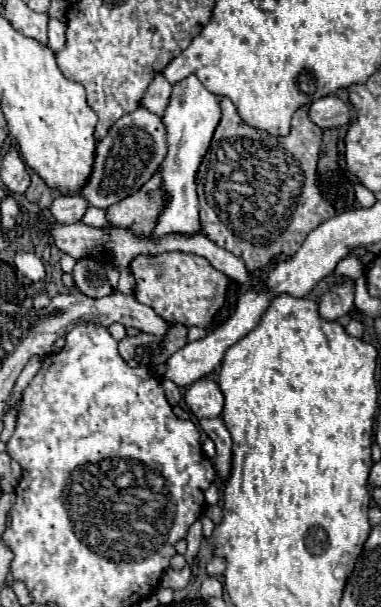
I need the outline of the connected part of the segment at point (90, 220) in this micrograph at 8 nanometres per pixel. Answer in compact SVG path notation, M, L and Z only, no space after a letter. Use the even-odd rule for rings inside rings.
M90 206L90 208L86 210L86 214L84 214L82 222L84 222L86 226L104 226L104 224L106 224L106 216L104 216L104 210Z

